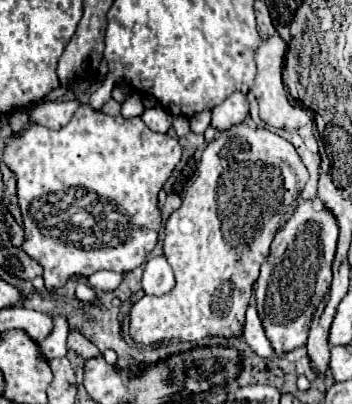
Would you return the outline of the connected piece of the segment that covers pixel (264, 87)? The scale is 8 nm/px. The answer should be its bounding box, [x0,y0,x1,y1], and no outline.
[252,34,312,130]

